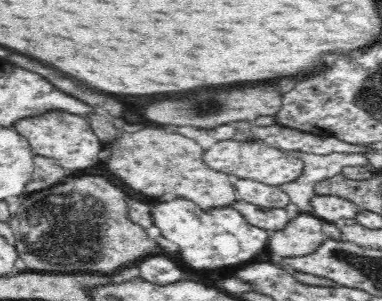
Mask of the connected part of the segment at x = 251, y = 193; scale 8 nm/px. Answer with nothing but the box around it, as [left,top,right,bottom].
[230,176,292,208]

